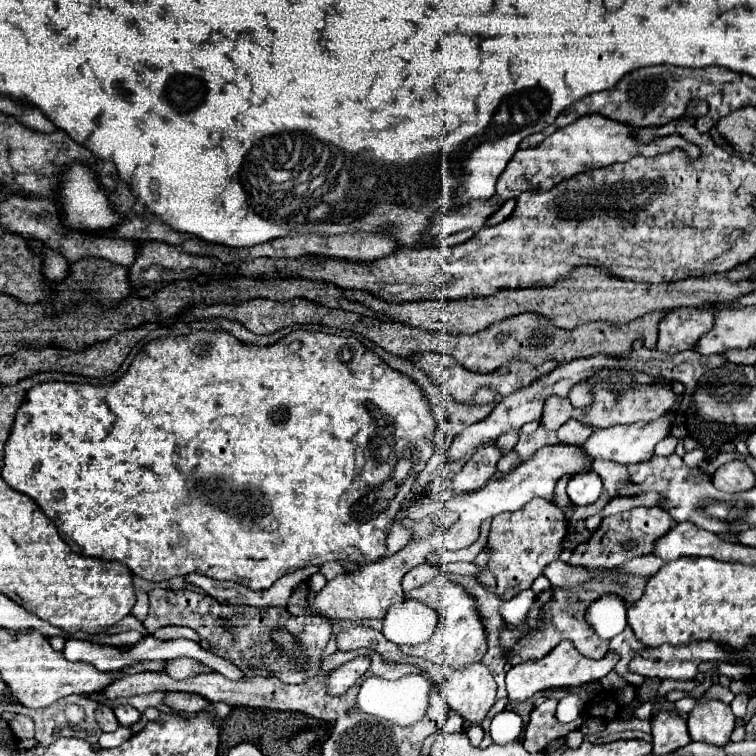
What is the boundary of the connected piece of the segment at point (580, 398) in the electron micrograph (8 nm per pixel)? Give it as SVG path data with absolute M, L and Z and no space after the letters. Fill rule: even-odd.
M580 382L580 384L572 386L568 396L570 396L572 404L576 404L576 406L588 406L592 402L592 394L590 394L588 382Z

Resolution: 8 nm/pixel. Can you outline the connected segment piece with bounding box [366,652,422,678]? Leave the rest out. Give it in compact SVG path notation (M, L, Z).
M370 652L370 658L372 658L372 664L366 672L366 676L384 676L384 678L396 678L396 676L402 676L404 672L422 672L418 670L416 666L412 664L400 664L400 662L386 662L382 656L378 656L376 652Z

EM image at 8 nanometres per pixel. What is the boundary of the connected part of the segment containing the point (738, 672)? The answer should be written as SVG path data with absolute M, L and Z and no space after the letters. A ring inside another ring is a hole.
M721 664L718 667L718 675L727 675L731 680L740 680L745 679L751 676L753 670L749 666L742 665L732 665L732 664Z

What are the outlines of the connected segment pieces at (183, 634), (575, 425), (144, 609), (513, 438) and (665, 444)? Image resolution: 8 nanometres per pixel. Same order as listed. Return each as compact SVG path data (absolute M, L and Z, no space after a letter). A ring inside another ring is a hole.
M162 626L152 636L158 638L158 640L172 640L172 638L188 638L188 640L194 640L194 642L200 640L194 630L184 628L184 626Z
M568 420L566 424L560 426L558 430L558 440L564 444L574 444L574 446L582 446L590 436L592 436L594 428L578 422L578 420Z
M144 590L136 592L136 604L132 608L132 616L136 616L140 622L148 616L148 594Z
M510 430L510 432L502 434L502 436L496 440L496 444L498 444L504 452L510 452L510 450L516 446L516 442L518 442L518 430Z
M669 435L656 445L654 453L659 456L669 456L673 453L673 450L675 452L677 444L678 440Z

